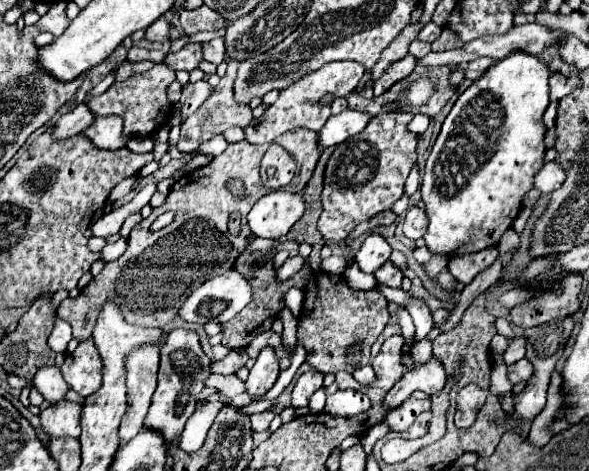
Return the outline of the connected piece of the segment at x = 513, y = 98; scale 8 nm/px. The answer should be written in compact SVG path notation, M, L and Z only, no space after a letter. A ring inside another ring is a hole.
M511 52L507 58L495 62L479 80L475 80L459 98L457 102L453 104L449 116L445 118L443 126L441 126L441 132L431 148L431 154L427 158L427 164L425 164L425 174L421 178L421 196L423 196L423 202L427 206L427 216L429 216L429 228L425 232L425 242L427 242L427 248L435 254L447 254L449 258L453 256L461 256L461 254L469 254L469 252L477 252L477 250L483 250L487 246L495 246L501 238L501 234L513 224L515 216L519 214L519 208L521 208L521 198L533 188L533 176L535 172L543 166L543 152L545 152L545 146L543 146L543 136L545 136L545 126L543 126L543 112L549 104L549 66L547 62L543 62L541 58L533 56L533 54L527 54L527 52Z

